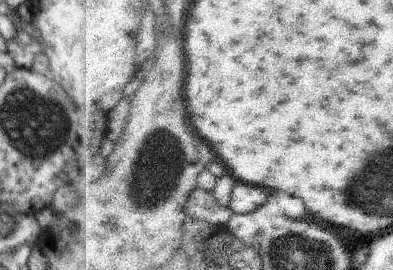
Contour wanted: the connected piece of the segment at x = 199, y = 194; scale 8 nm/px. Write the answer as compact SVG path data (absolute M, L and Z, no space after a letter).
M197 188L196 193L189 200L190 217L203 218L220 226L228 226L235 215L233 208L224 206L216 196L214 190L206 191Z

